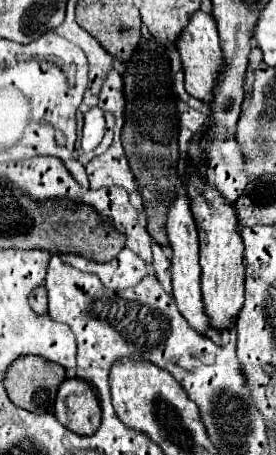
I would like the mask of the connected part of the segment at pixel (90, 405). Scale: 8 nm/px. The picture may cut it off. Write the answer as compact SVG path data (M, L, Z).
M64 379L56 401L54 415L58 421L78 435L92 435L100 425L100 401L94 389L82 379Z

